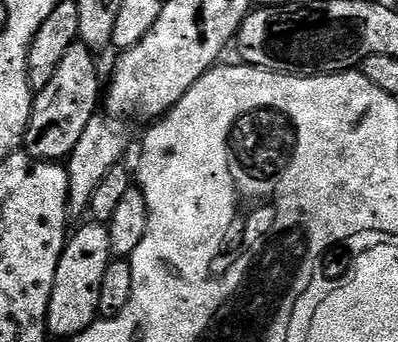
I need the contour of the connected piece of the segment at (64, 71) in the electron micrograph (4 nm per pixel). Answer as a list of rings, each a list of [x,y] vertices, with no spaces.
[[[78,40],[67,50],[67,56],[59,62],[55,76],[47,88],[36,91],[33,99],[33,111],[23,143],[24,153],[30,154],[38,162],[56,162],[68,159],[75,144],[83,140],[83,132],[95,121],[93,114],[99,110],[103,98],[103,78],[97,71],[94,51]]]

